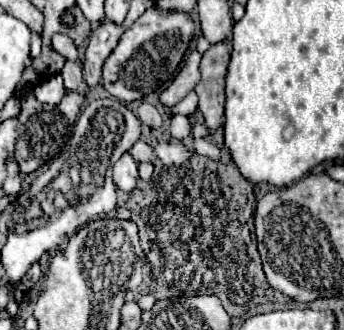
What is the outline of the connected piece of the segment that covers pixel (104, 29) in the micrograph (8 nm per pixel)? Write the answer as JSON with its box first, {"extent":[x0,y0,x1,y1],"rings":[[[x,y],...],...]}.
{"extent":[84,21,124,89],"rings":[[[104,21],[92,31],[92,37],[86,47],[86,59],[84,59],[84,81],[88,83],[90,89],[100,83],[102,65],[112,53],[112,49],[118,45],[122,31],[124,29],[112,21]]]}

